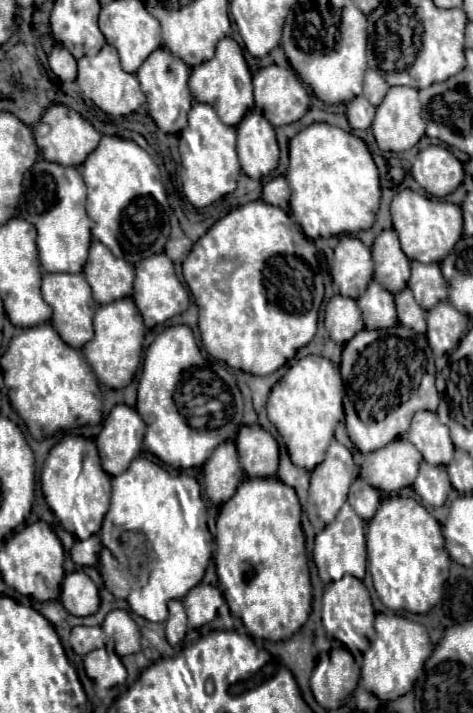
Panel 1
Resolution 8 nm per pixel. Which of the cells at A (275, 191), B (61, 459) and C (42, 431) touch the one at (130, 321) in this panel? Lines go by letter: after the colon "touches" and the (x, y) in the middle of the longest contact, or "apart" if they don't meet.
A: apart
B: apart
C: touches (90, 367)

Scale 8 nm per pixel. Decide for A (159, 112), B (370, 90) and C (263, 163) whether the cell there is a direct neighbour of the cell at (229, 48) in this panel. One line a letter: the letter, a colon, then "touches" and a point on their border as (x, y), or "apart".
A: touches (188, 85)
B: apart
C: touches (244, 116)

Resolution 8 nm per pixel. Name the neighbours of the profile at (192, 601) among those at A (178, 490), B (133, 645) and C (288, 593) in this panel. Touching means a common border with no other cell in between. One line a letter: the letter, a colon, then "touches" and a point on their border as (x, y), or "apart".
A: touches (190, 590)
B: apart
C: touches (221, 592)

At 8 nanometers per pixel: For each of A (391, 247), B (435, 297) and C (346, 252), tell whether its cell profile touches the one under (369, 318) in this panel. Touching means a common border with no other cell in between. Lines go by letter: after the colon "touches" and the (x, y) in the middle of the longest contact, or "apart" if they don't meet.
A: touches (383, 286)
B: apart
C: touches (364, 290)

